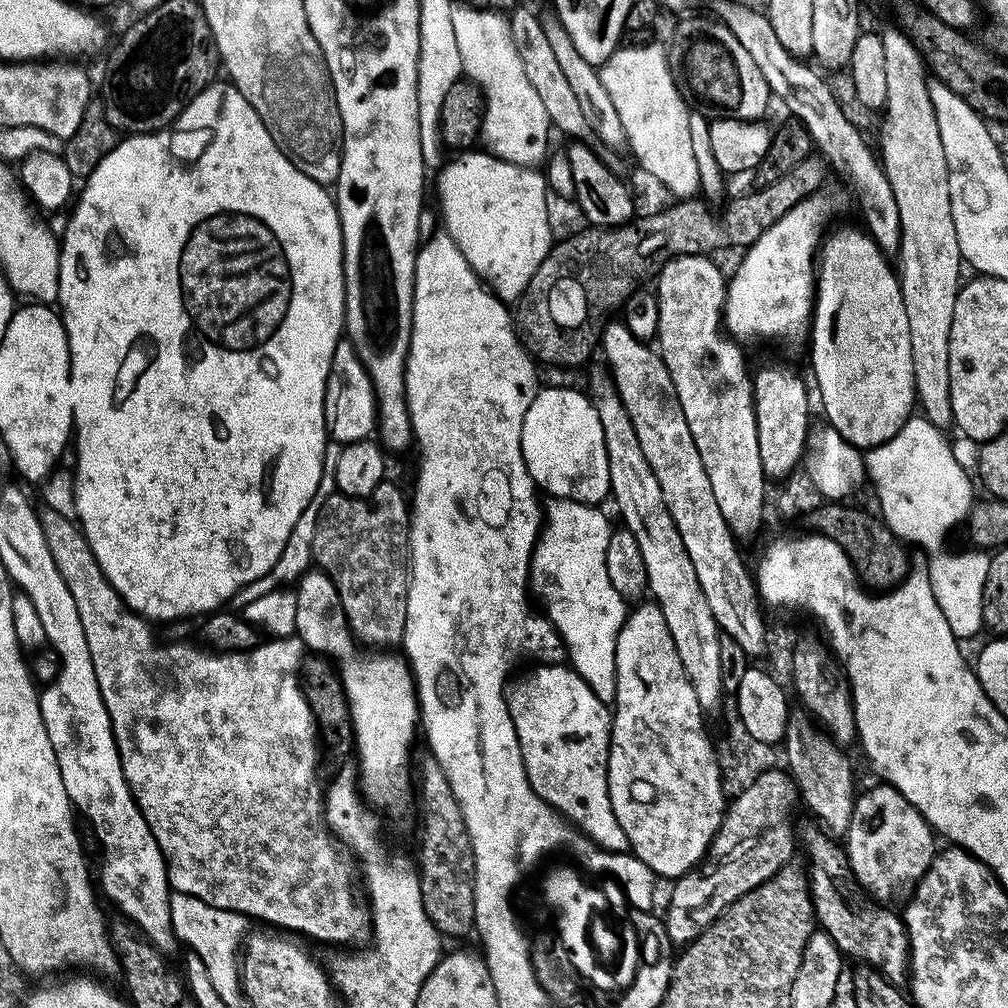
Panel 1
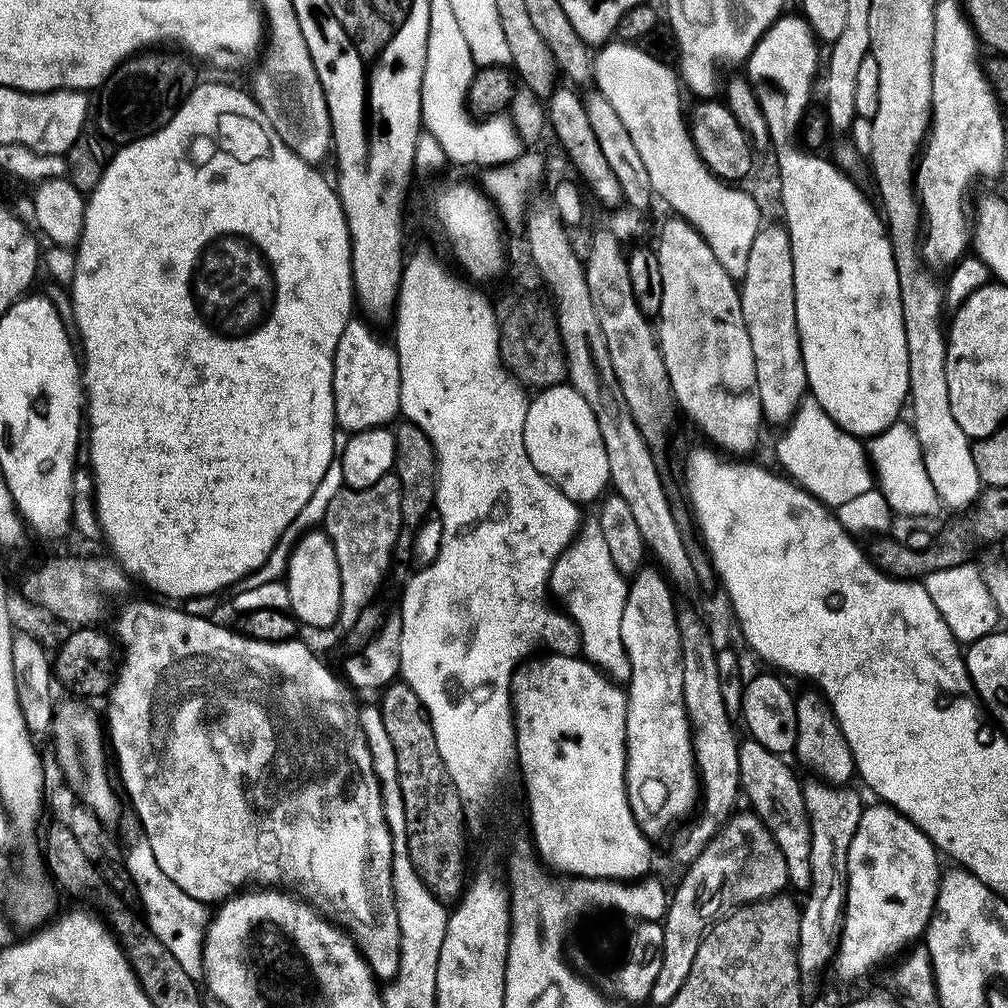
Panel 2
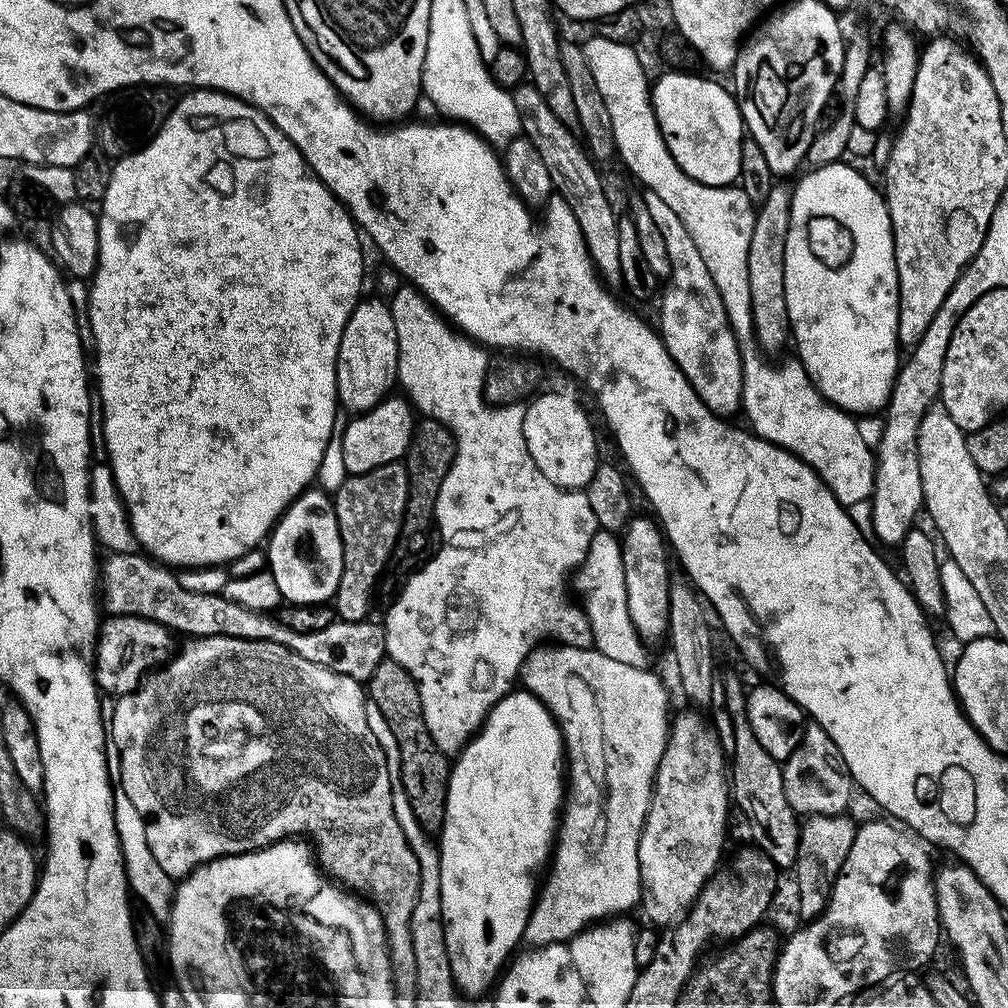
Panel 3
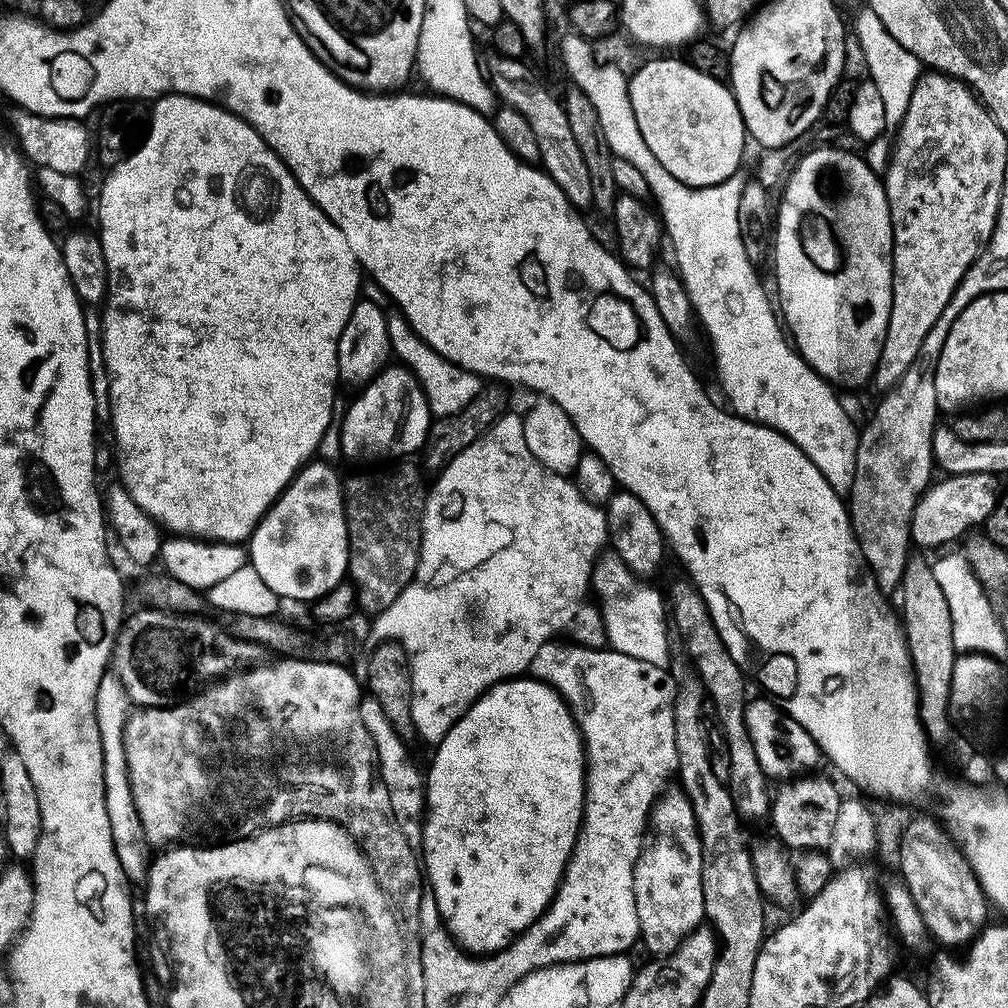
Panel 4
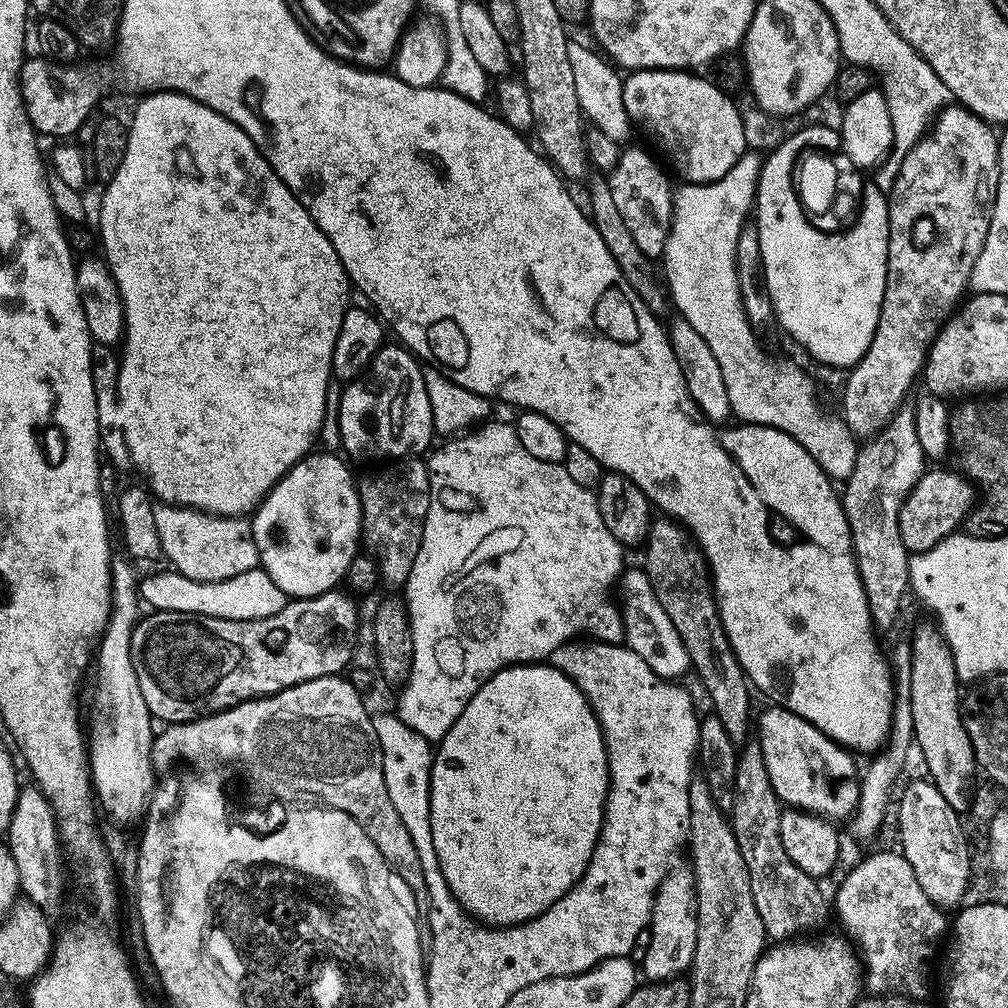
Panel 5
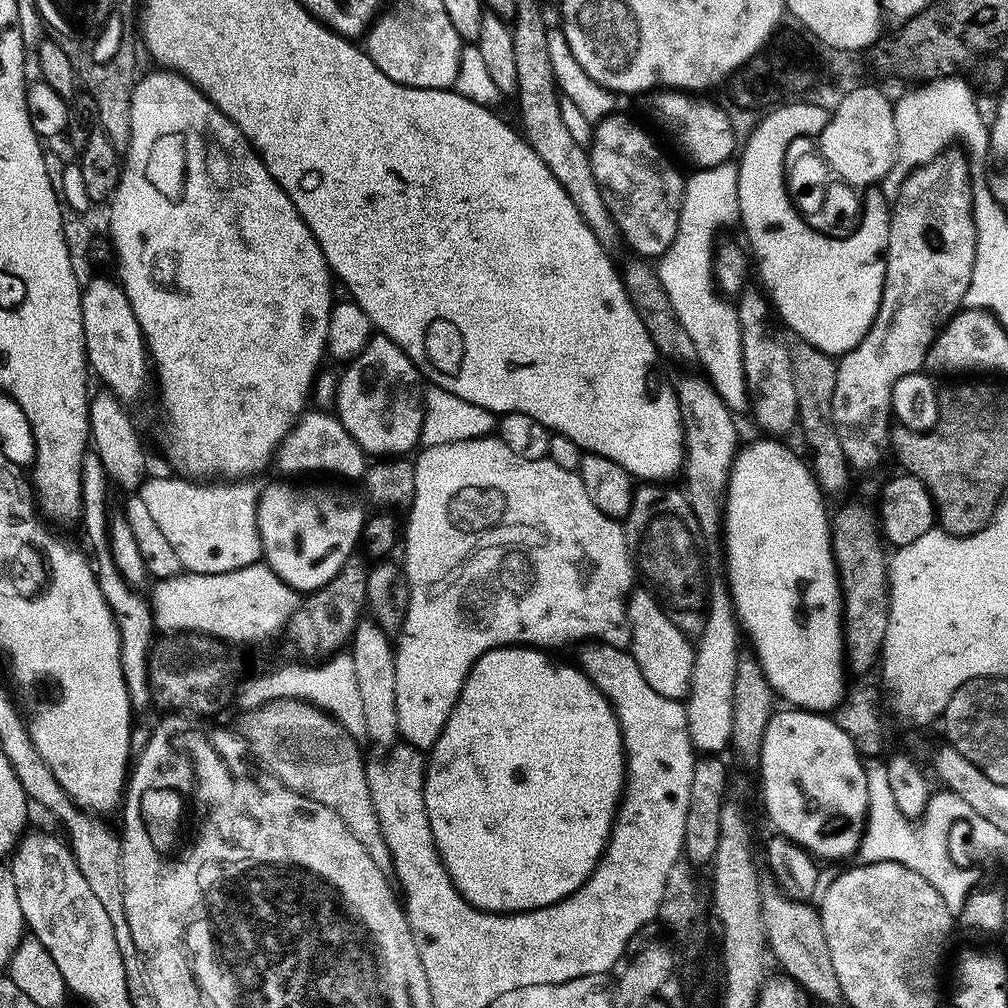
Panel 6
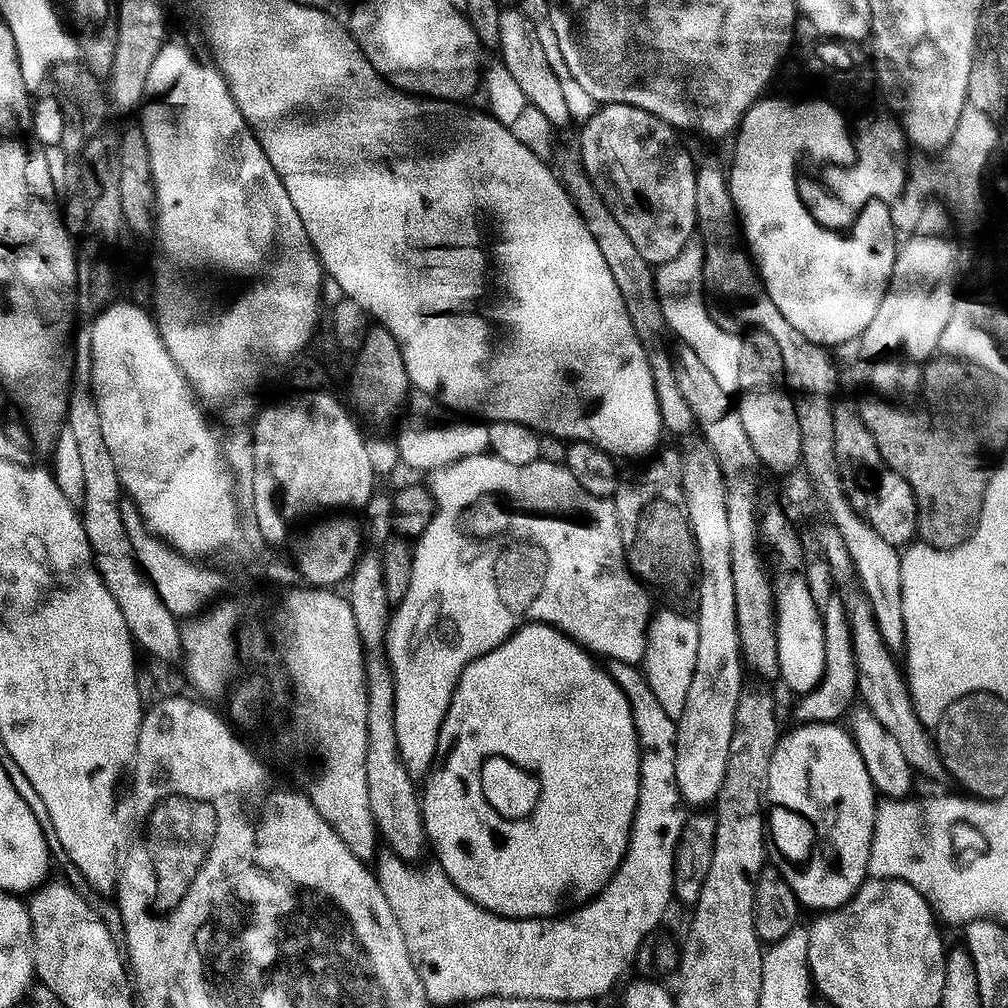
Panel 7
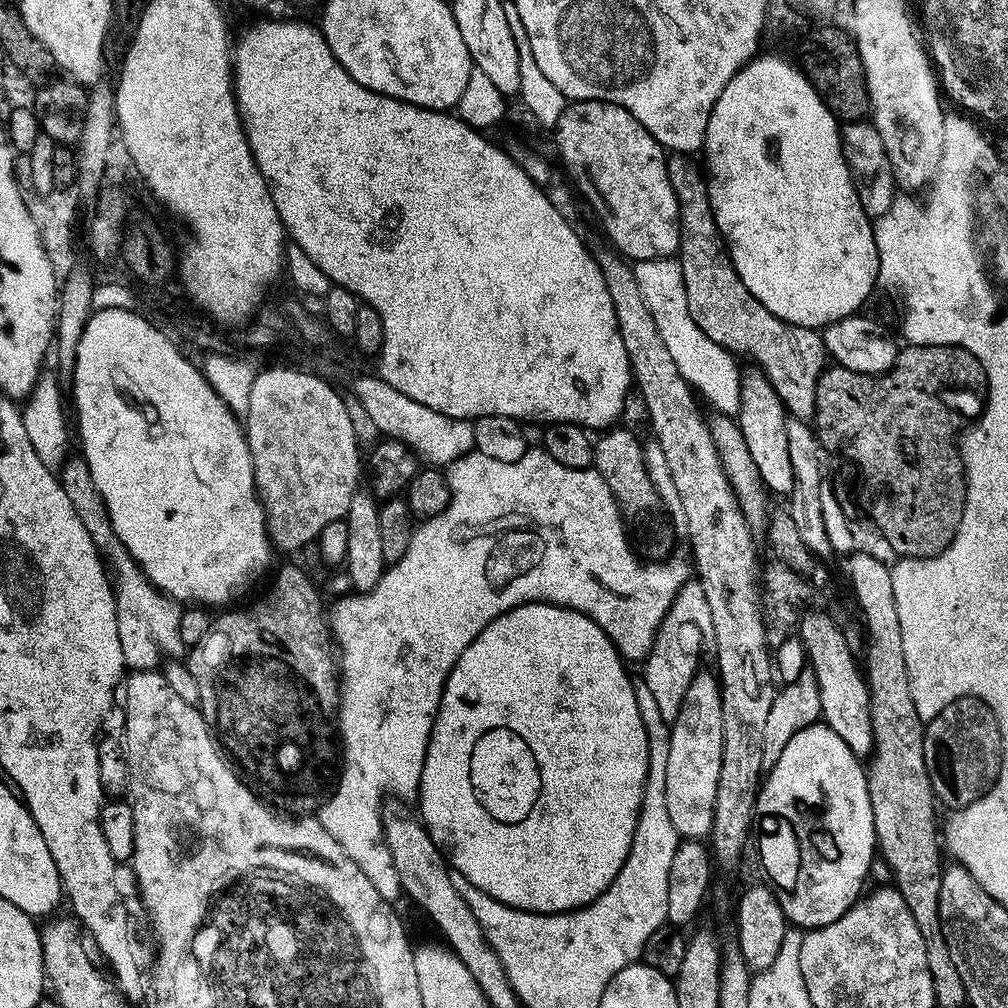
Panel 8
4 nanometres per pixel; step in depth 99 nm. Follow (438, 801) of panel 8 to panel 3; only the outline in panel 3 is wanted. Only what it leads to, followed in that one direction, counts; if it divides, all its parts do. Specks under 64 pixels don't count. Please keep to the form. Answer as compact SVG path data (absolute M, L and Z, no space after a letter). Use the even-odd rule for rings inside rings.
M513 690L503 696L451 765L444 822L438 829L440 923L444 925L452 981L465 997L483 997L517 951L516 943L524 939L528 917L538 899L538 881L554 852L554 833L566 800L565 776L566 749L558 721L539 697L527 690Z

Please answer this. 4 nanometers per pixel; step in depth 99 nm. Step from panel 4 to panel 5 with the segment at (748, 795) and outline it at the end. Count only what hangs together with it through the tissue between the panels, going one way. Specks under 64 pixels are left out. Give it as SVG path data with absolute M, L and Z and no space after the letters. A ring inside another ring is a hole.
M656 518L653 519L642 551L644 572L650 578L650 586L654 586L654 594L658 594L658 602L662 602L662 610L670 614L670 622L674 622L674 630L678 630L682 646L686 646L691 671L696 671L701 686L708 691L708 696L716 707L713 708L714 714L720 719L722 726L726 726L726 734L730 734L732 743L737 746L743 745L750 736L750 681L741 670L735 654L732 653L728 636L724 633L704 549L696 543L692 533L684 525L676 523L671 518Z

